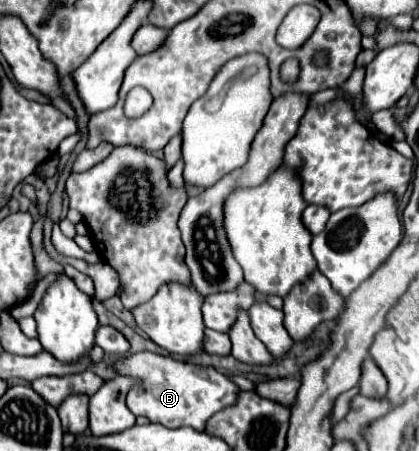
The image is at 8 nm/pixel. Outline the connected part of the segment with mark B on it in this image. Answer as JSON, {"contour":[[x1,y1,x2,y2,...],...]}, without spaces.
{"contour":[[139,352,127,356,117,362,117,370,123,376,133,376,141,380,127,394,127,408,135,416,147,416,151,422,161,424,165,428,191,426,195,430,203,430,205,422,213,414,237,404,241,392,241,388,233,380,229,380,225,374,217,372,211,366,197,366,153,352]]}

